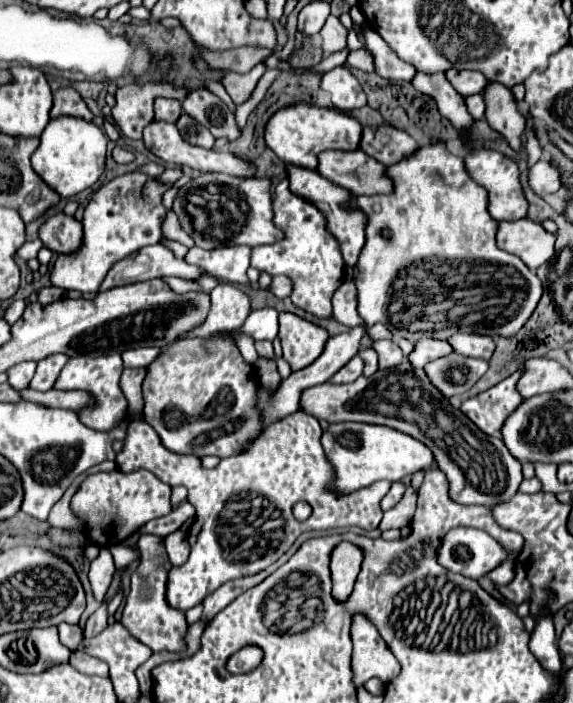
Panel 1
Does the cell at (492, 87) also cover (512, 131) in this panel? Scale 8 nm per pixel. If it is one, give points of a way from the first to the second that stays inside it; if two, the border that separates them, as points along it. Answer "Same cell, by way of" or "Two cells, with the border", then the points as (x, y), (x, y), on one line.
Same cell, by way of (513, 123)

